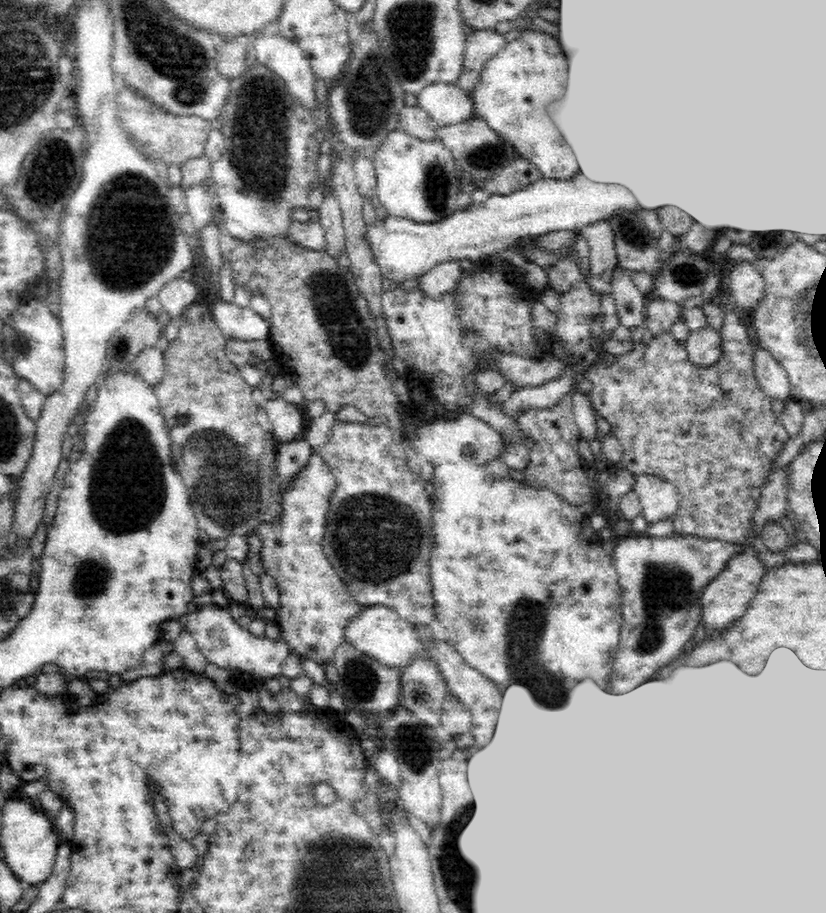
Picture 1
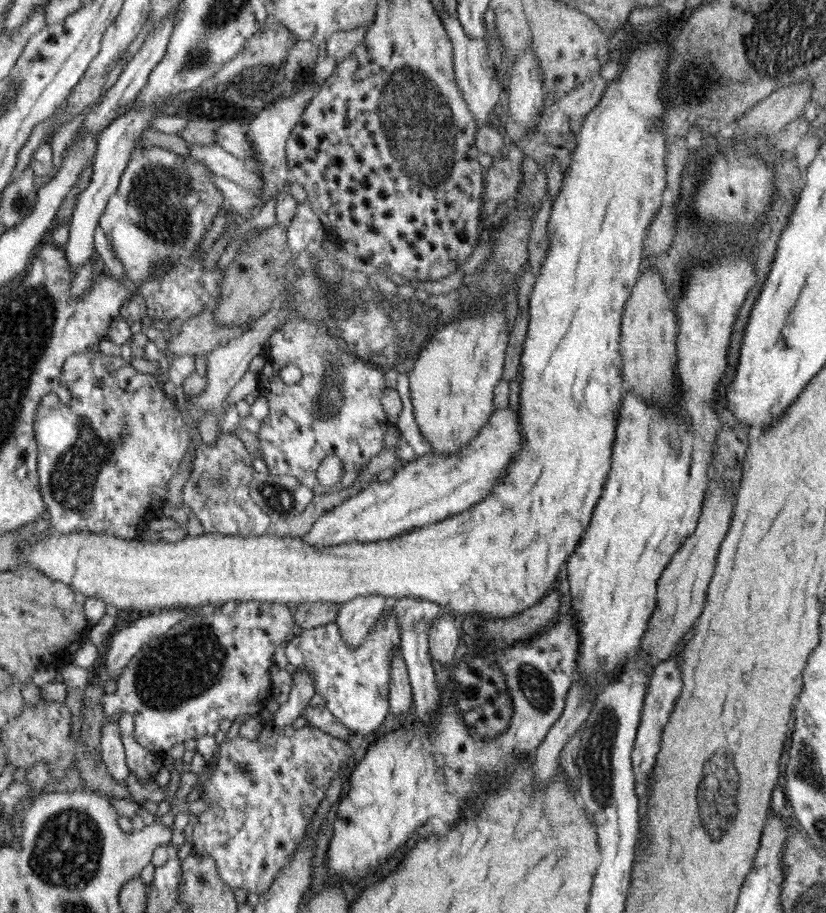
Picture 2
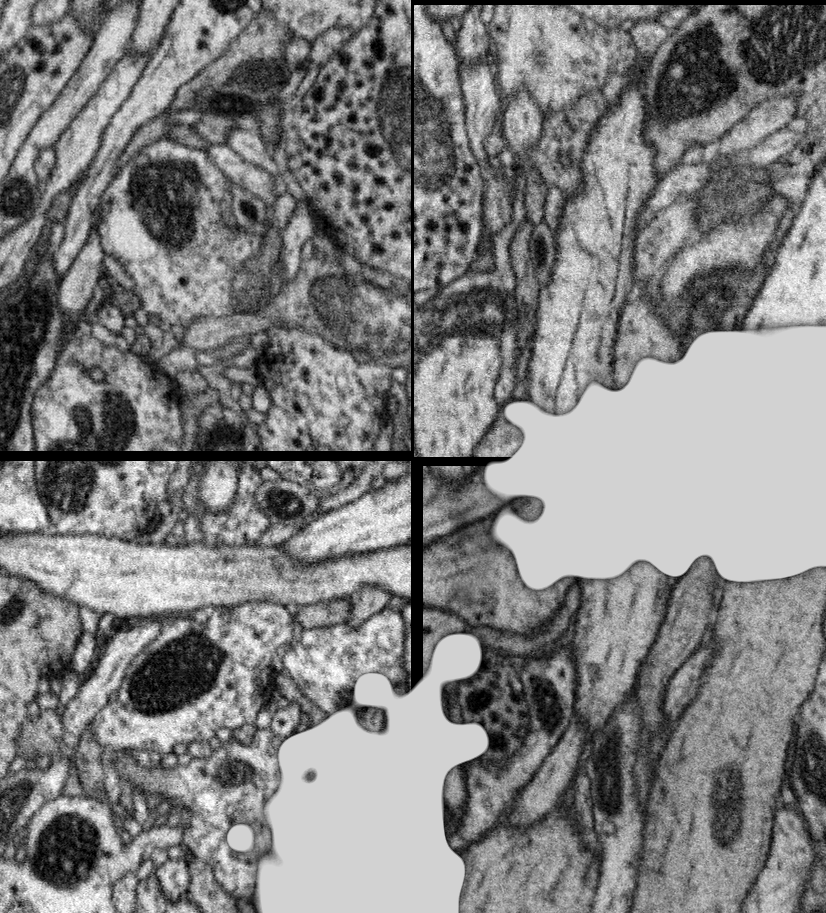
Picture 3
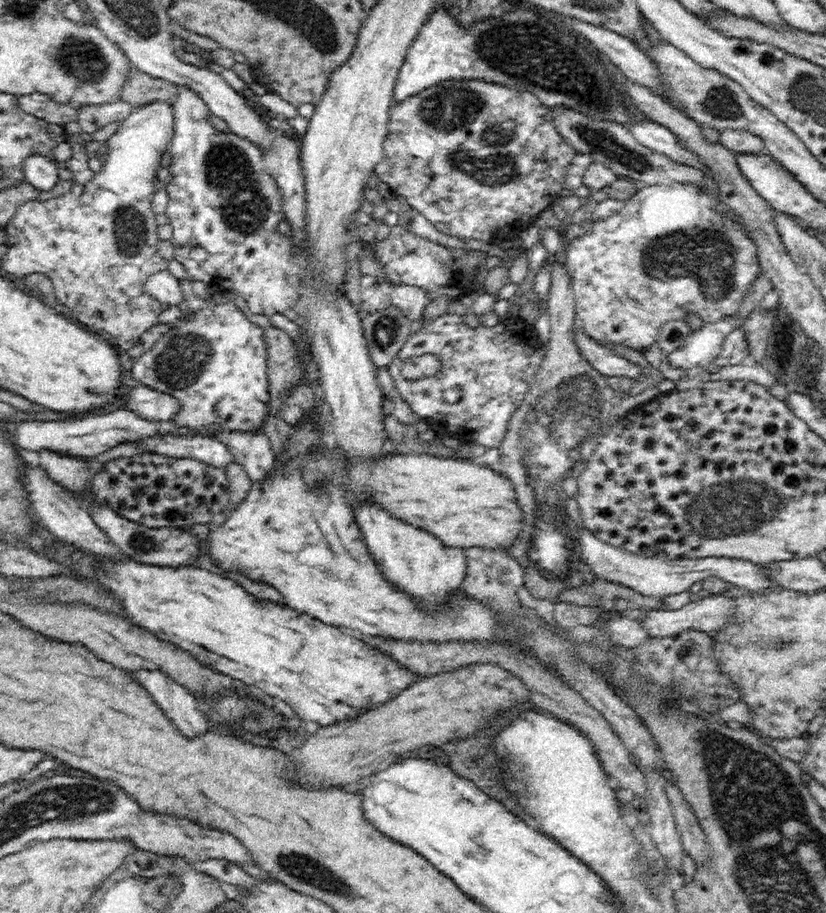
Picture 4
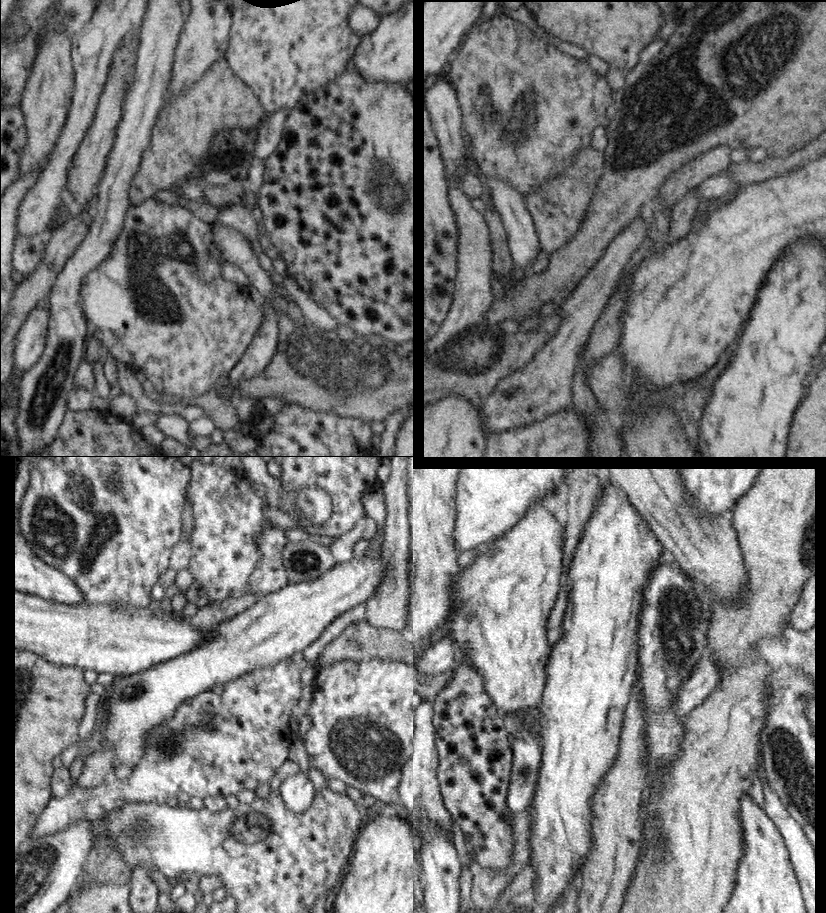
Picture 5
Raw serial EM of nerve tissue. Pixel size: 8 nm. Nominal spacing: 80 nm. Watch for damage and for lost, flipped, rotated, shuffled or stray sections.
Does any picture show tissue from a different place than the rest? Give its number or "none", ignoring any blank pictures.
1

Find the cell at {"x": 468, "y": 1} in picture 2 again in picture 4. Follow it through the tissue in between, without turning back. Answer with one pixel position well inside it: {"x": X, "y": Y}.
{"x": 807, "y": 575}

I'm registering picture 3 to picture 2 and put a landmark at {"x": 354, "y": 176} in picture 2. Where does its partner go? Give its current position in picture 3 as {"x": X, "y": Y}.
{"x": 352, "y": 170}

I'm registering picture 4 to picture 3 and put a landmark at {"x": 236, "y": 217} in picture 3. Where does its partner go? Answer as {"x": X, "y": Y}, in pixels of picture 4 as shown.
{"x": 670, "y": 318}

